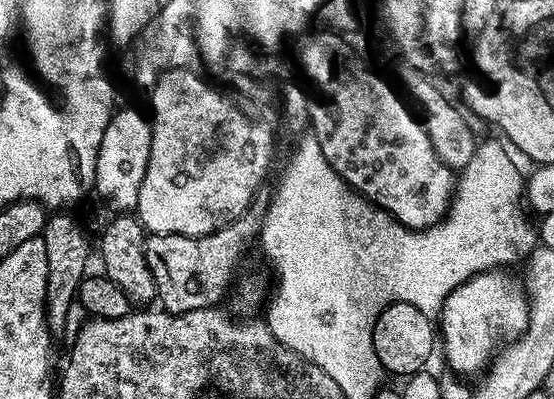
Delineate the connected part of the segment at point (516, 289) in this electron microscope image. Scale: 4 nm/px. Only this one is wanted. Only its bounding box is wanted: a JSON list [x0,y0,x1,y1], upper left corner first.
[439,270,531,377]

